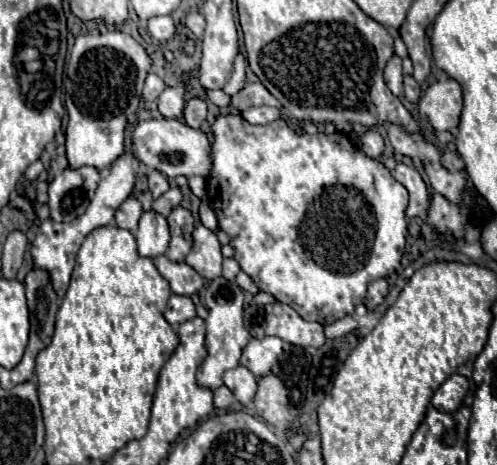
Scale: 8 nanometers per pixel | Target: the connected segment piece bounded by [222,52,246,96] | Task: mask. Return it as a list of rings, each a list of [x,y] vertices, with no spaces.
[[[238,52],[236,60],[234,60],[234,70],[232,70],[232,78],[228,80],[228,84],[222,88],[228,96],[234,96],[236,92],[240,92],[240,88],[244,88],[246,84],[246,60],[244,56]]]

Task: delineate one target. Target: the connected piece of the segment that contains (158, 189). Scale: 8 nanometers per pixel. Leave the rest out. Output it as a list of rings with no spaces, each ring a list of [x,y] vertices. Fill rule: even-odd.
[[[150,172],[148,174],[148,184],[150,184],[150,192],[152,192],[152,198],[154,200],[158,200],[170,188],[166,176],[160,174],[160,172]]]

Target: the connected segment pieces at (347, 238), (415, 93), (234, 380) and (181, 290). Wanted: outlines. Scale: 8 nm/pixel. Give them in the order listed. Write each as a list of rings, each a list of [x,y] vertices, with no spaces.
[[[218,114],[216,118],[214,118],[214,122],[212,122],[212,150],[210,150],[210,156],[212,156],[212,172],[208,174],[208,178],[206,178],[206,184],[208,184],[208,196],[210,196],[210,204],[212,204],[212,208],[214,208],[214,212],[216,212],[216,218],[218,218],[218,226],[220,226],[220,230],[224,230],[228,236],[230,236],[230,246],[234,248],[234,258],[236,258],[236,262],[240,264],[240,268],[254,280],[254,284],[258,286],[258,290],[260,292],[266,292],[266,294],[272,294],[278,302],[284,302],[284,304],[288,304],[292,310],[296,310],[296,312],[300,312],[300,316],[304,316],[304,320],[316,320],[318,324],[322,324],[322,326],[326,326],[326,324],[330,324],[330,322],[336,322],[336,320],[342,320],[344,316],[350,316],[352,312],[354,312],[354,308],[358,306],[358,304],[362,304],[364,302],[364,296],[366,296],[366,288],[368,288],[368,280],[372,282],[372,280],[376,280],[376,278],[388,278],[398,266],[400,266],[400,258],[402,258],[402,252],[404,252],[404,244],[406,244],[406,232],[408,232],[408,224],[406,224],[406,206],[408,206],[408,190],[390,174],[390,170],[382,164],[382,162],[378,162],[378,160],[374,160],[374,158],[370,158],[370,156],[366,156],[362,150],[358,150],[354,144],[352,144],[352,140],[346,136],[346,134],[342,134],[342,132],[336,132],[336,134],[324,134],[324,132],[316,132],[316,134],[298,134],[294,128],[290,128],[288,126],[288,122],[284,122],[282,118],[280,120],[276,120],[276,122],[270,122],[270,124],[264,124],[264,126],[254,126],[254,124],[248,124],[240,114]]]
[[[404,76],[404,96],[406,96],[406,100],[410,100],[410,102],[418,102],[420,92],[422,92],[420,84],[418,84],[412,76]]]
[[[244,366],[228,370],[224,374],[224,384],[230,388],[230,392],[242,406],[248,406],[256,394],[256,376]]]
[[[166,256],[154,258],[154,266],[168,280],[174,294],[192,296],[204,286],[204,278],[184,262],[170,262]]]

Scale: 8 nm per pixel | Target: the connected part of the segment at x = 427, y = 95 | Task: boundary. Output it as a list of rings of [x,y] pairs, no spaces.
[[[452,78],[438,80],[428,86],[418,102],[420,122],[434,130],[454,130],[462,112],[462,90]]]

